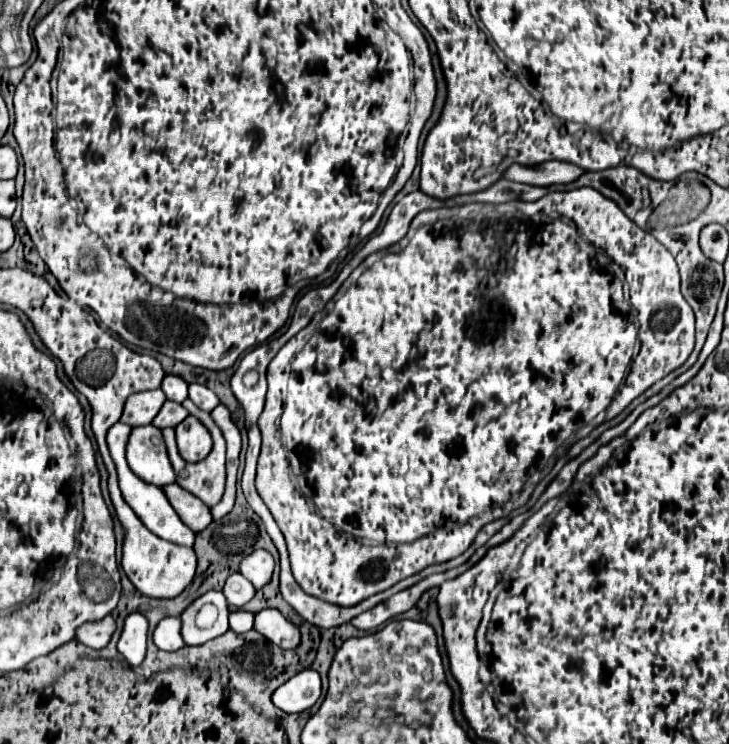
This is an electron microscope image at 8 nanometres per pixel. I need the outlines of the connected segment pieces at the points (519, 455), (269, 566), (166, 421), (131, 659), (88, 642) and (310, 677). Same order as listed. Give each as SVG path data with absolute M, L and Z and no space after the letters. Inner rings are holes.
M584 187L584 189L574 189L574 191L568 191L568 193L548 193L546 197L534 201L534 203L526 203L526 201L514 201L514 203L504 203L504 205L486 205L486 203L470 203L470 205L462 205L462 207L452 207L452 209L434 209L422 211L418 214L418 217L414 219L414 223L410 225L408 233L401 239L396 245L392 245L382 251L375 252L369 255L348 277L348 279L342 284L342 286L348 287L348 291L344 293L344 297L332 301L322 313L316 313L312 318L312 323L308 327L304 327L302 331L299 331L294 337L292 337L280 351L278 355L272 359L267 368L267 384L268 389L266 393L266 400L264 405L264 411L258 419L258 427L262 436L262 446L260 455L258 458L258 475L256 475L256 489L258 489L258 495L262 497L262 501L266 503L266 507L270 509L270 513L274 515L280 531L284 533L286 537L286 543L288 543L288 553L290 553L290 563L292 563L292 573L294 573L294 579L298 581L298 585L318 597L318 599L324 599L328 603L334 603L334 605L342 605L342 607L352 607L356 603L360 603L362 599L370 597L370 595L376 595L388 587L392 587L394 583L426 569L428 565L434 565L434 563L442 563L442 561L448 561L452 557L458 557L460 553L464 553L470 543L474 541L476 533L490 521L494 519L500 519L500 517L506 517L512 509L520 507L516 505L518 503L518 497L520 493L524 491L524 483L528 479L528 471L530 467L534 467L542 457L550 459L564 443L568 443L572 437L574 437L574 431L580 429L586 419L594 419L596 415L604 413L606 411L606 403L610 403L610 399L614 399L614 391L618 391L618 387L622 385L622 379L626 379L624 385L630 385L630 391L636 391L636 398L650 387L654 385L658 379L666 377L670 371L678 369L686 359L688 355L692 353L694 349L694 313L692 313L692 307L686 303L686 299L682 297L680 293L680 275L678 275L678 267L676 267L676 261L674 257L670 255L670 251L658 243L648 231L640 229L632 219L628 219L622 209L610 201L608 197L600 195L598 191L590 189L590 187ZM592 247L598 247L602 249L606 255L598 255L598 251L594 251ZM610 259L620 267L622 275L624 275L624 281L628 283L630 287L630 303L634 303L634 311L638 311L638 315L634 313L634 321L632 321L632 309L628 309L626 305L626 299L622 295L622 275L610 265ZM636 341L640 341L640 351L638 355L634 355L634 347L636 347Z
M258 549L246 555L246 559L240 563L240 573L246 575L246 579L252 581L256 589L262 589L266 583L270 583L274 571L274 559L268 551Z
M166 401L162 405L162 409L158 411L158 415L154 417L154 423L158 429L166 429L166 427L176 427L180 425L184 419L188 417L188 411L176 403L176 401Z
M130 613L124 623L122 637L118 641L118 651L126 657L130 665L140 665L146 655L148 639L148 619L142 613Z
M108 615L106 619L102 619L102 621L98 621L98 623L84 623L84 625L78 629L76 639L78 639L82 645L86 645L86 647L104 649L104 647L110 643L114 631L116 631L116 621L114 621L114 617Z
M304 669L292 679L288 679L282 687L278 687L272 695L272 701L282 711L302 713L318 701L320 693L322 693L322 681L318 671Z

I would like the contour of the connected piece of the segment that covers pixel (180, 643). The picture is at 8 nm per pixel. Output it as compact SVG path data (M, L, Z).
M180 617L162 619L162 623L158 623L158 627L154 631L156 647L162 649L162 651L178 651L178 649L182 649L186 643L182 639L180 627L182 627Z

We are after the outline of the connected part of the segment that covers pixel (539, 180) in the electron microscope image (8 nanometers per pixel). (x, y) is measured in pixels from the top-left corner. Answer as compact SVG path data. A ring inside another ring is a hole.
M550 161L550 163L540 163L538 167L512 167L510 171L506 171L506 179L526 185L550 187L550 185L572 183L584 173L586 171L578 165L564 161Z

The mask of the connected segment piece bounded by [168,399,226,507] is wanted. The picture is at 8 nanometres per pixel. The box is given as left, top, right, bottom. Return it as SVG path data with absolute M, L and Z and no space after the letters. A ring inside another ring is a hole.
M186 399L182 405L190 411L190 415L194 415L196 419L200 419L200 421L210 429L210 435L212 435L212 439L214 439L214 447L212 447L210 455L208 455L206 459L198 461L198 463L186 463L178 453L168 453L168 455L170 455L170 461L172 461L172 467L174 467L174 471L176 471L176 483L178 483L182 489L186 489L186 491L190 491L192 495L196 495L198 499L202 499L208 507L214 507L214 505L222 499L222 495L224 495L224 481L226 481L226 467L224 467L224 465L226 465L226 443L224 443L222 431L220 431L218 425L212 421L210 413L198 409L190 399Z

